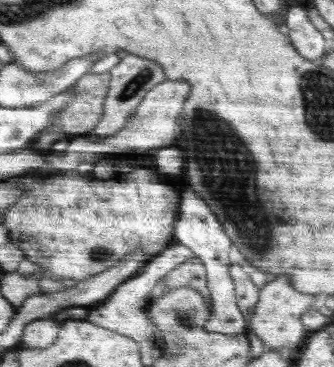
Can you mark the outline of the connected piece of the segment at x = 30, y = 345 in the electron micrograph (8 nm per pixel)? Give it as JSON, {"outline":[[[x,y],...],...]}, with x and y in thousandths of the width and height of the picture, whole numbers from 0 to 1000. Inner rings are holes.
{"outline":[[[159,858],[90,877],[66,910],[63,932],[78,951],[138,951],[171,929],[180,910],[183,869]]]}

